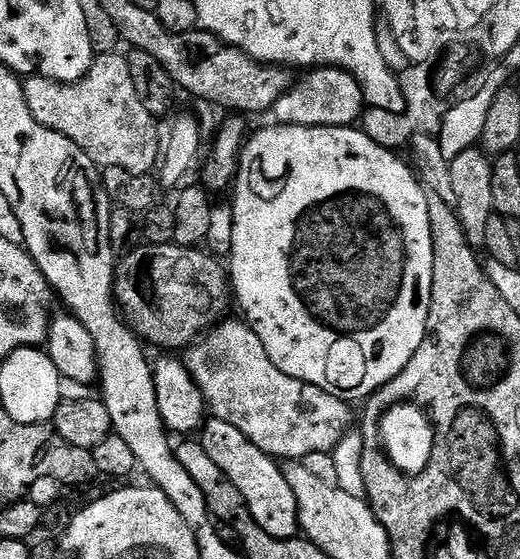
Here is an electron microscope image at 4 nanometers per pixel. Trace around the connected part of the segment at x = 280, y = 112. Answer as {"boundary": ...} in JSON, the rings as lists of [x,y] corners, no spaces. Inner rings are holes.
{"boundary":[[[333,65],[310,69],[273,105],[272,121],[279,126],[353,126],[366,111],[364,94],[355,76]]]}

